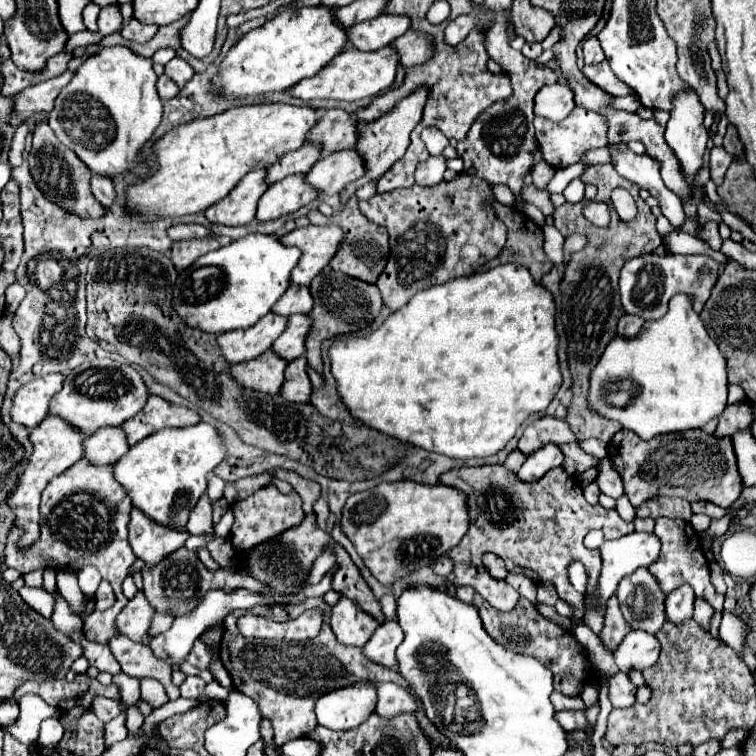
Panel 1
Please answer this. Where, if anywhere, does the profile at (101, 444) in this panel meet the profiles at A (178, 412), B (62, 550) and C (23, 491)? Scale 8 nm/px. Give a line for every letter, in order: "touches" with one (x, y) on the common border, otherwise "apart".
A: touches (126, 434)
B: touches (97, 464)
C: touches (83, 446)

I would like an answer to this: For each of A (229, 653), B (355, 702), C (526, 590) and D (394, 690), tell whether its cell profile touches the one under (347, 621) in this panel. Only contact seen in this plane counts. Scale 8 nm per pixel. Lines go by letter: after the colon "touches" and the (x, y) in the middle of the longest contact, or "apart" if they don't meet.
A: touches (342, 642)
B: apart
C: apart
D: apart

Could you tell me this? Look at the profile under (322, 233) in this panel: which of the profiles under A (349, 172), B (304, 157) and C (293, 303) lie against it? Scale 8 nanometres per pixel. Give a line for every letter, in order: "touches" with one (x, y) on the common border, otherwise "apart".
A: apart
B: apart
C: touches (300, 284)

